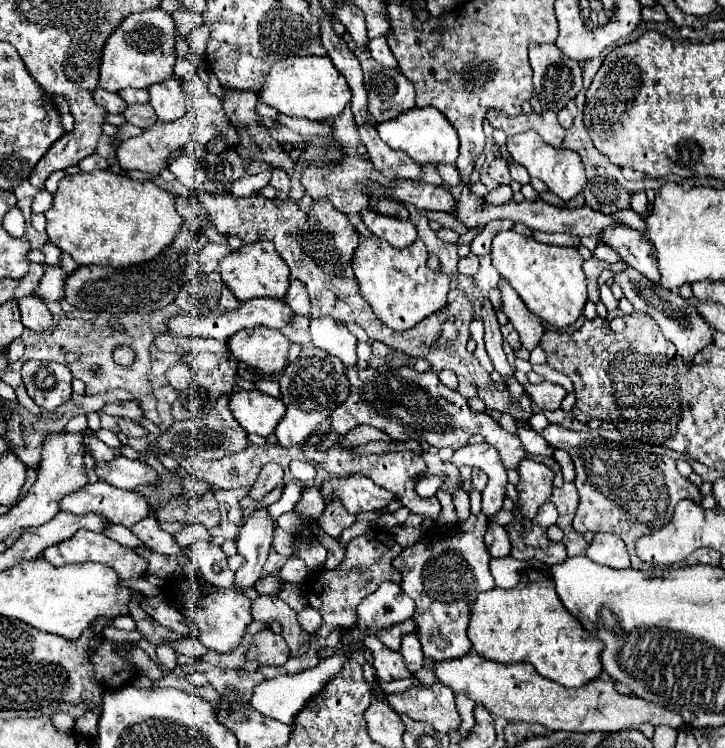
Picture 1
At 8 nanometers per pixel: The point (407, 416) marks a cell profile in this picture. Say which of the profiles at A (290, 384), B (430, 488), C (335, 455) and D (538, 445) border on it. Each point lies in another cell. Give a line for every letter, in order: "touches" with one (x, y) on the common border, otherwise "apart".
A: touches (347, 397)
B: apart
C: touches (335, 438)
D: touches (521, 444)

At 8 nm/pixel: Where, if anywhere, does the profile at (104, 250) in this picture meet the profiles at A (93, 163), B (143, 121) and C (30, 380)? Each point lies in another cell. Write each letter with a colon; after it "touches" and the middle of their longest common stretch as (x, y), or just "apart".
A: touches (94, 170)
B: apart
C: apart

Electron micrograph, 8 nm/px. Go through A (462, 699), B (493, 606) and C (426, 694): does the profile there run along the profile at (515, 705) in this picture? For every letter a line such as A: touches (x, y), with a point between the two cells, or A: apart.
A: touches (467, 694)
B: touches (536, 670)
C: touches (447, 686)

